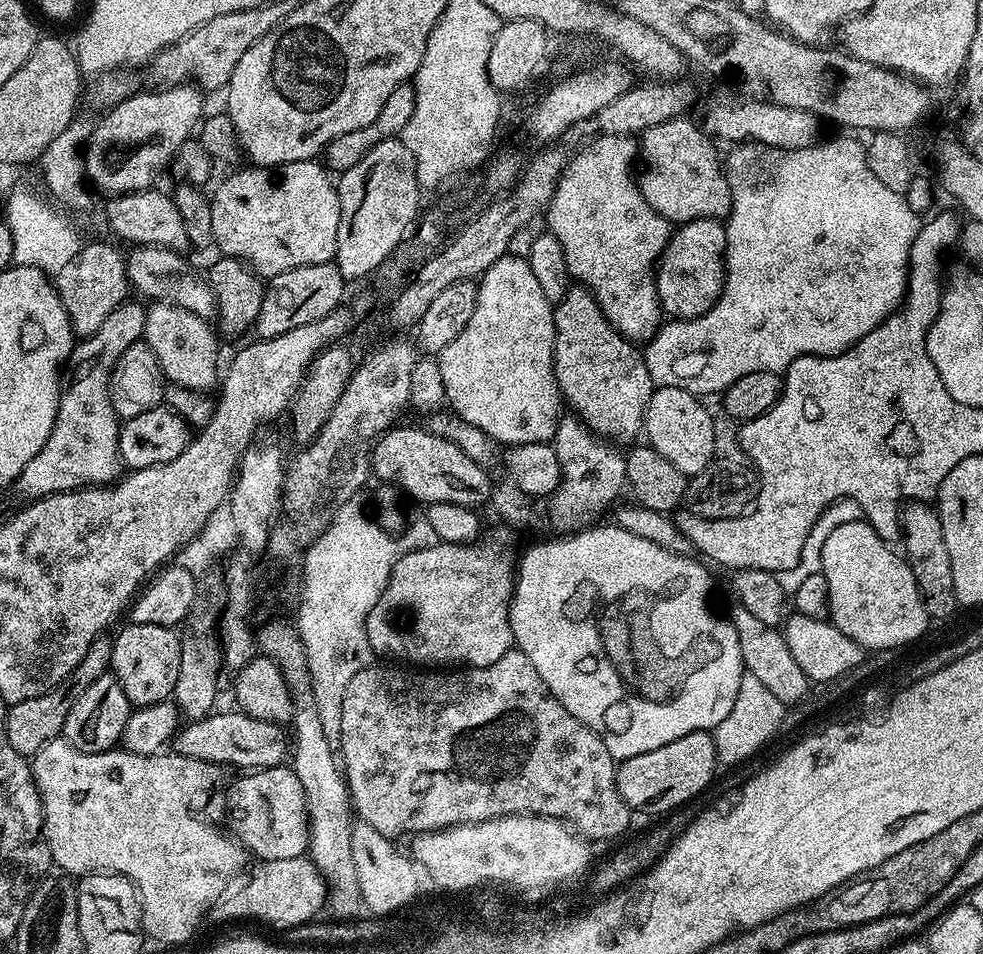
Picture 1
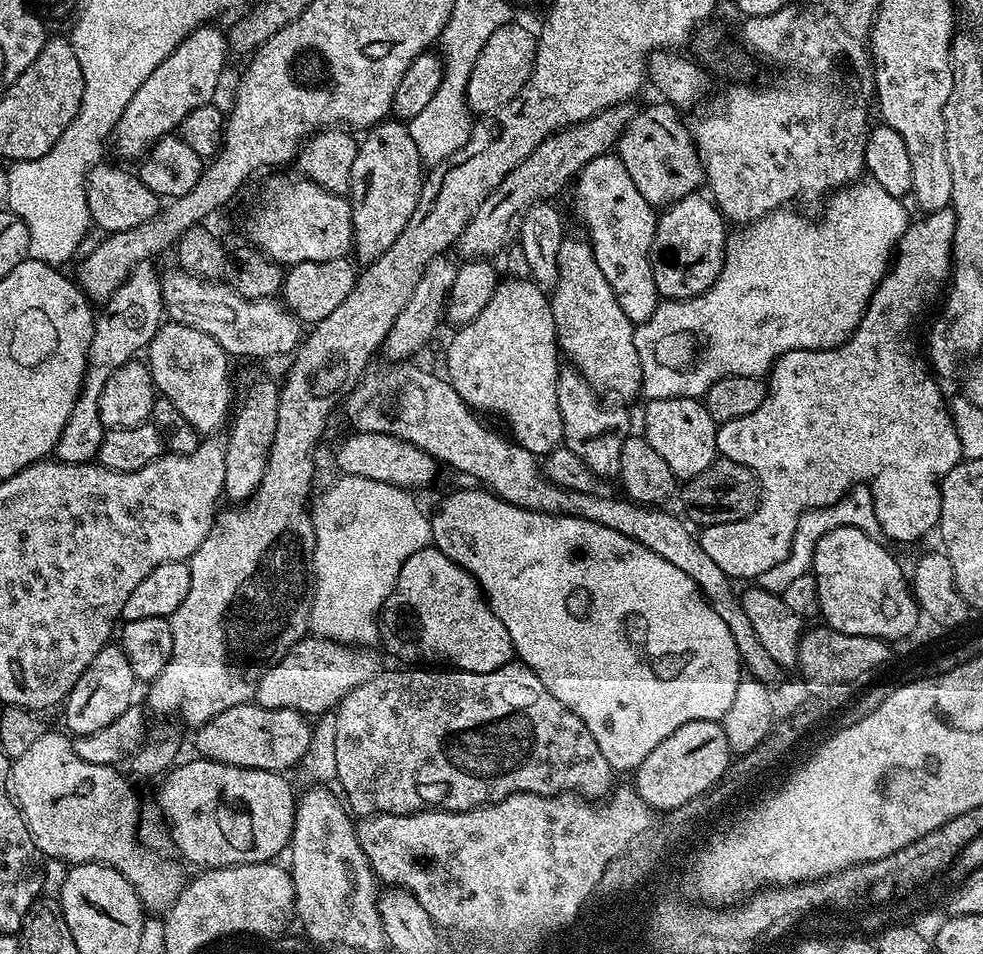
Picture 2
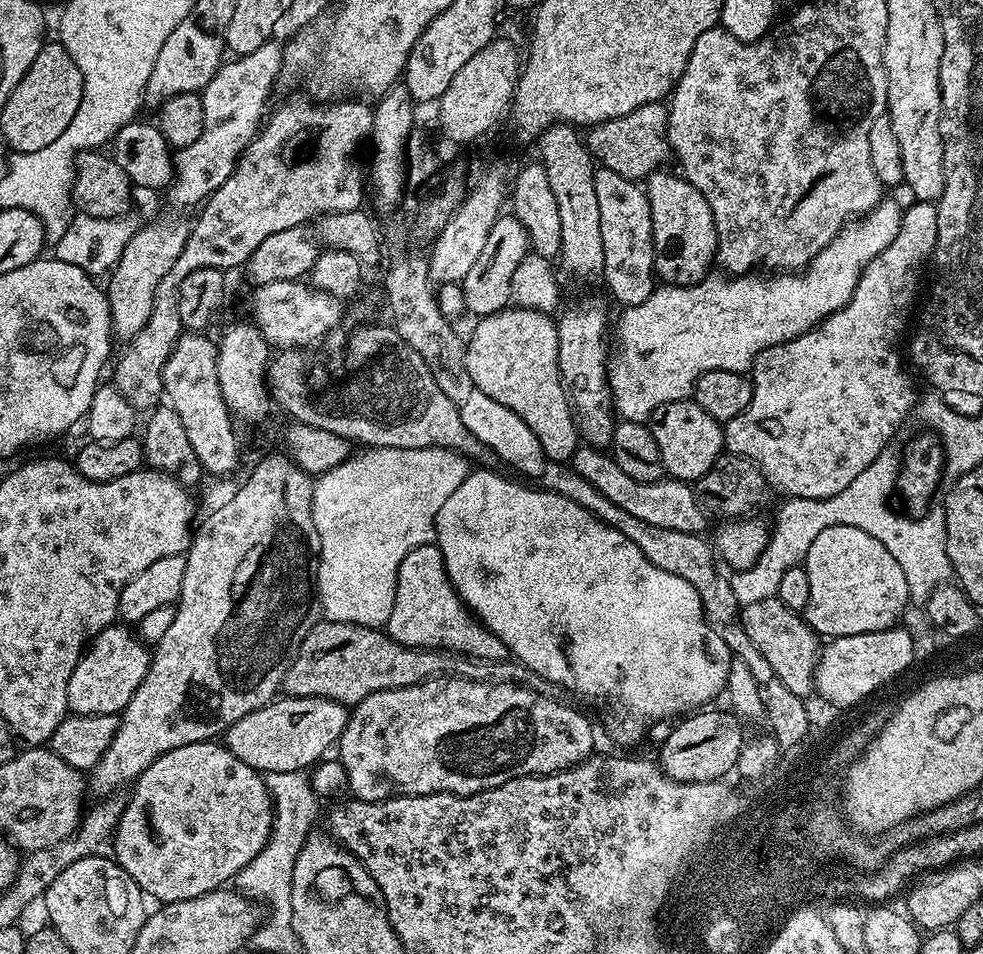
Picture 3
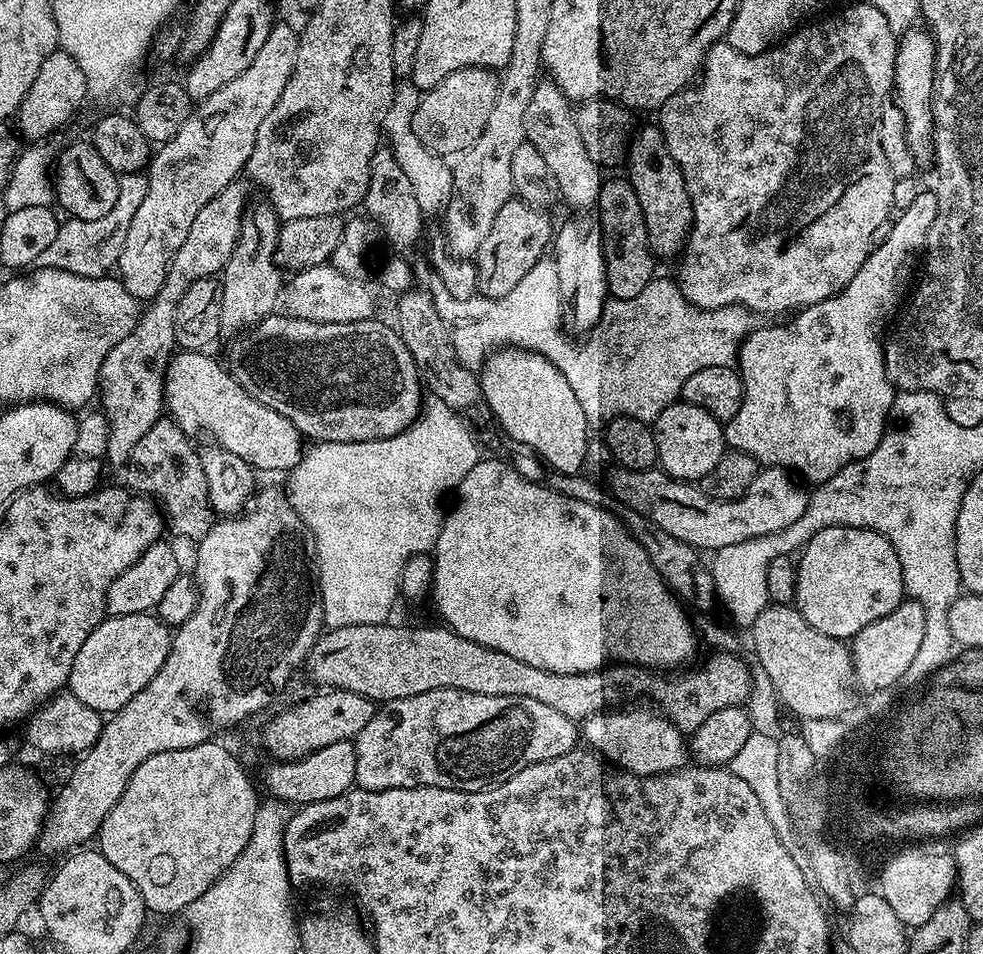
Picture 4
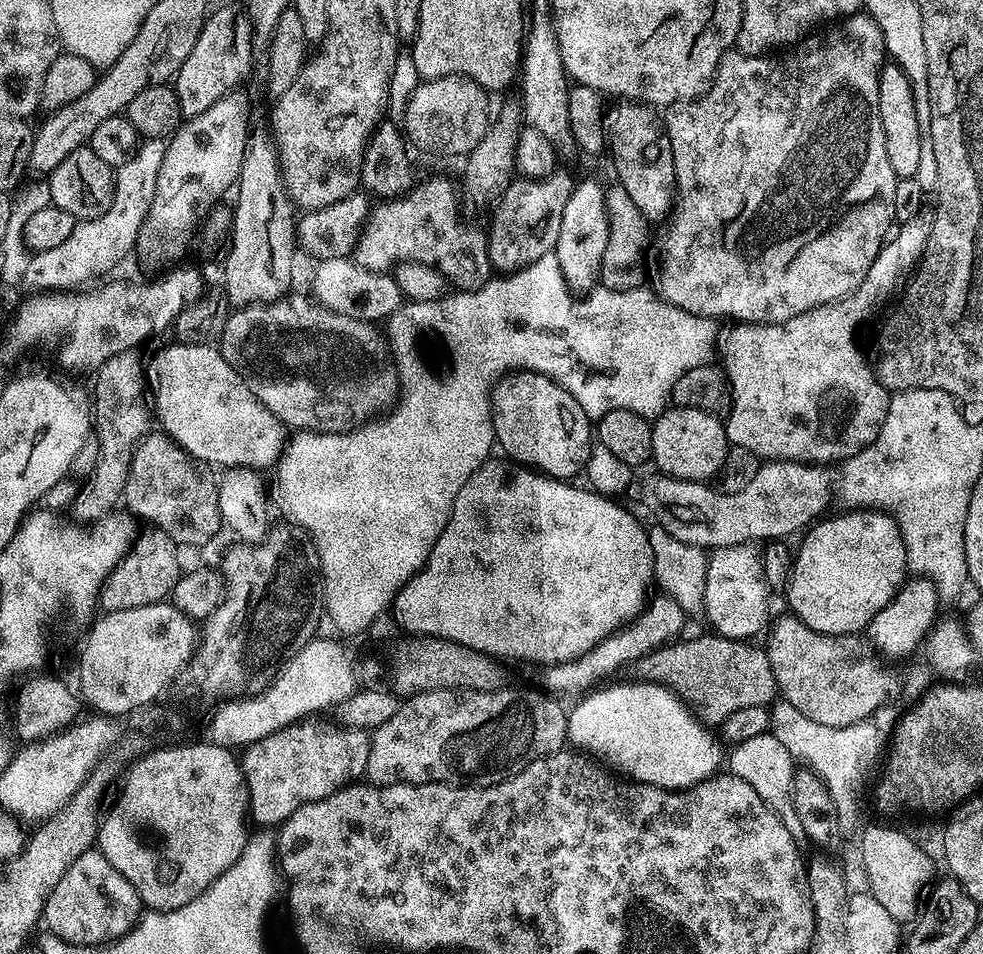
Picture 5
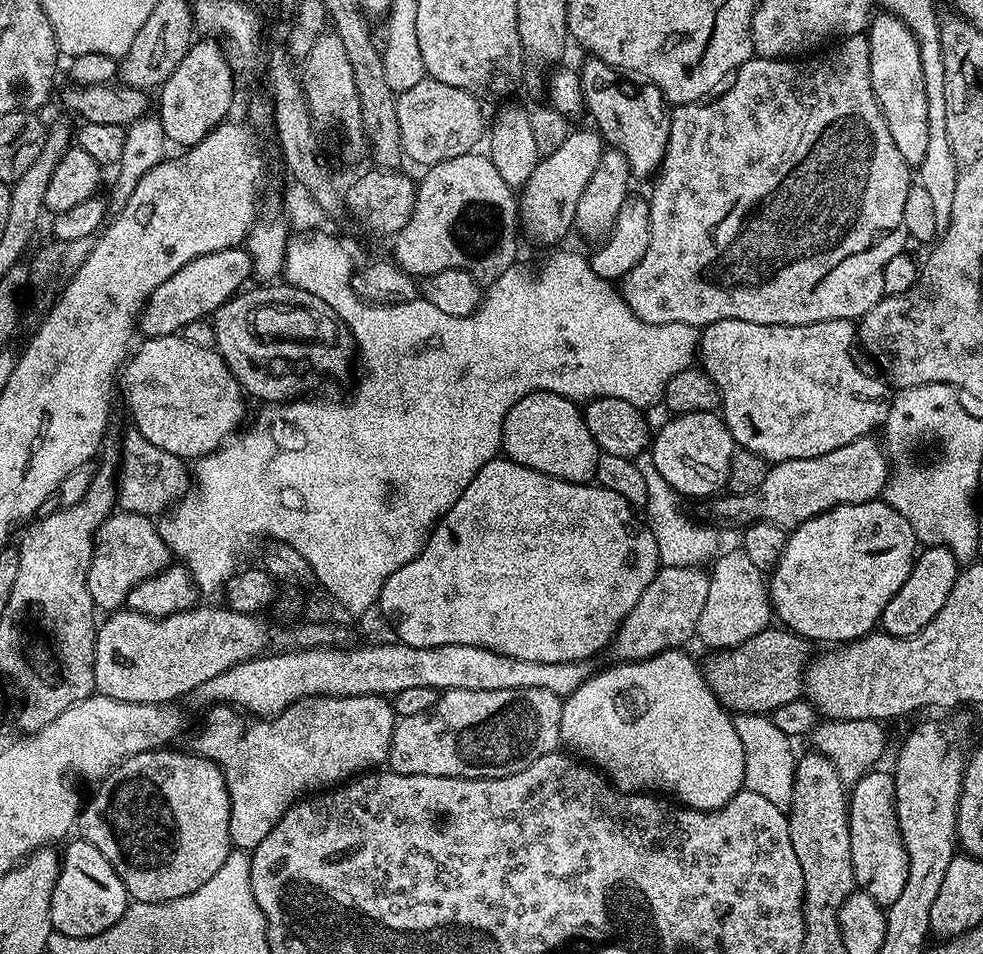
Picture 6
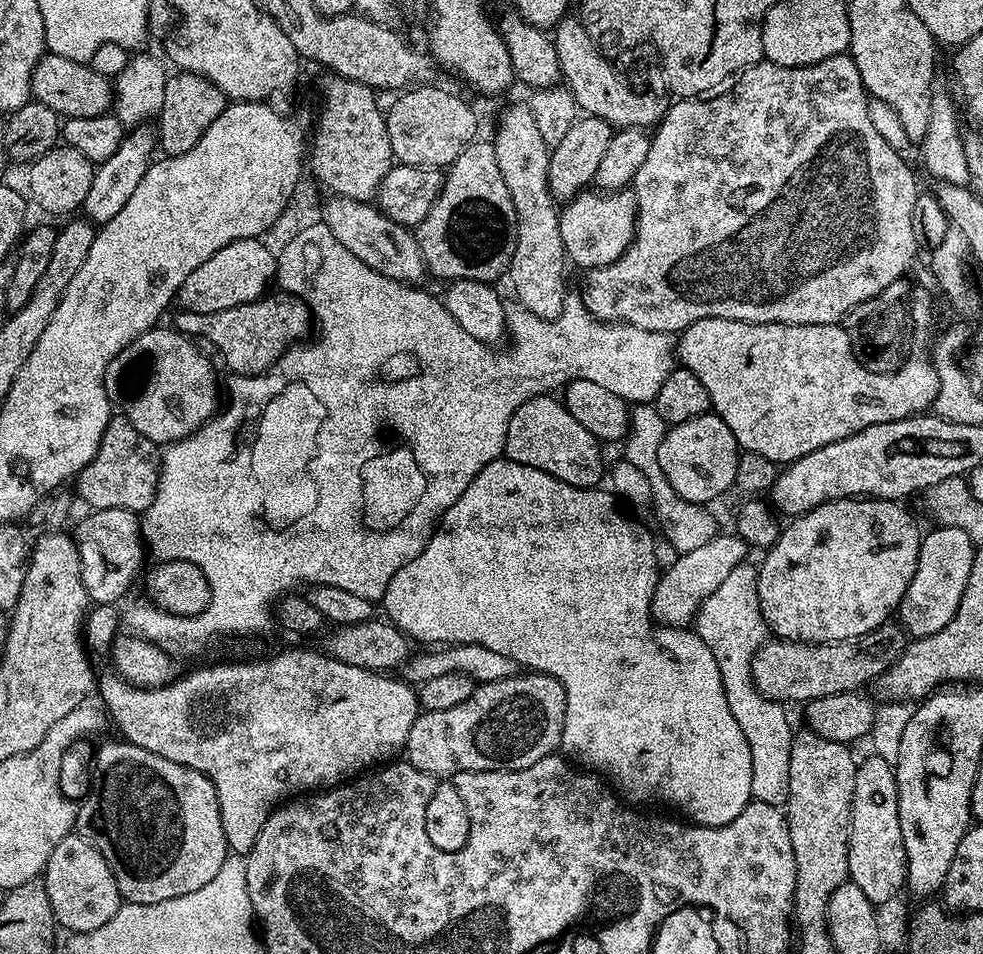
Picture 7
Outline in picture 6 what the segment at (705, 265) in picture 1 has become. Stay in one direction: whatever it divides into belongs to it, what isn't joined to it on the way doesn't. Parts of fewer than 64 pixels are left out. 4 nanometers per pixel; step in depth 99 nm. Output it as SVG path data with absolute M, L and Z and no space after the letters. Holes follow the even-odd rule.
M588 58L578 68L580 89L584 95L584 108L592 115L591 123L607 147L618 150L628 163L633 177L655 177L664 163L666 146L670 138L670 105L656 88L645 87L645 92L627 92L620 88L621 73L595 58Z

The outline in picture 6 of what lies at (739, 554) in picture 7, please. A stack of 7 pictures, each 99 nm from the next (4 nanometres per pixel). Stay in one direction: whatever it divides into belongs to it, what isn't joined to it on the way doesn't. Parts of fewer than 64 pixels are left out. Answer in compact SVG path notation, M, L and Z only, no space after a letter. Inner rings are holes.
M700 566L661 567L612 638L610 652L617 656L617 661L645 660L671 648L683 649L684 643L696 636L706 598L714 592L713 581L708 581L704 570Z

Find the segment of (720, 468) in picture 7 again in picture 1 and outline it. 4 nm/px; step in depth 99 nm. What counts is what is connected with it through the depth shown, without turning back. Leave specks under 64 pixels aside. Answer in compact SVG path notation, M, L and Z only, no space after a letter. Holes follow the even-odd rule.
M678 386L657 387L652 393L648 409L644 415L642 432L645 437L648 435L647 443L654 450L658 450L658 454L662 454L662 458L666 458L666 462L671 462L686 478L706 470L706 466L712 463L717 455L716 424L712 421L712 416L708 413L708 408L704 404L707 403L701 397L695 396L693 392L678 390Z

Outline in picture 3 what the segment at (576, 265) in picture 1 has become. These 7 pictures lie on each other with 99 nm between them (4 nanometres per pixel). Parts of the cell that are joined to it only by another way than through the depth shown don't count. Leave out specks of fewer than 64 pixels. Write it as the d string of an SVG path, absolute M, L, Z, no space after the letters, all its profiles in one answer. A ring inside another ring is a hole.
M609 168L597 171L594 190L598 193L598 214L602 218L603 283L608 283L613 298L620 306L639 306L646 302L646 298L650 298L654 287L654 250L648 193L637 181L622 178L622 174L614 174L614 170Z

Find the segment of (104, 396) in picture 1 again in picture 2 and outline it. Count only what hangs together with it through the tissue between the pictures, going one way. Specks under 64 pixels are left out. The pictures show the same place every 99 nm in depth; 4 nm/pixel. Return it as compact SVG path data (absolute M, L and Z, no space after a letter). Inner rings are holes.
M148 262L137 264L114 290L112 297L103 301L101 308L104 309L101 312L99 309L88 351L88 364L84 371L84 385L80 388L80 396L62 430L60 441L56 444L55 459L64 464L86 464L99 457L100 443L106 431L98 414L98 398L102 398L102 386L106 386L106 378L110 378L110 374L114 374L118 366L139 353L136 352L139 348L140 351L147 349L165 319L160 279L152 266Z

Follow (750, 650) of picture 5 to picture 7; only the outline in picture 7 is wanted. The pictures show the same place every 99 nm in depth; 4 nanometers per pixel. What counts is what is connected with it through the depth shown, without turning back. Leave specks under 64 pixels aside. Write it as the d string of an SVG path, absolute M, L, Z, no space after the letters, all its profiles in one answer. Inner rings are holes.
M889 622L870 634L835 640L825 644L810 644L802 640L769 639L752 659L752 681L761 694L778 700L785 706L803 705L839 692L855 692L879 679L906 647L906 633L899 623Z

